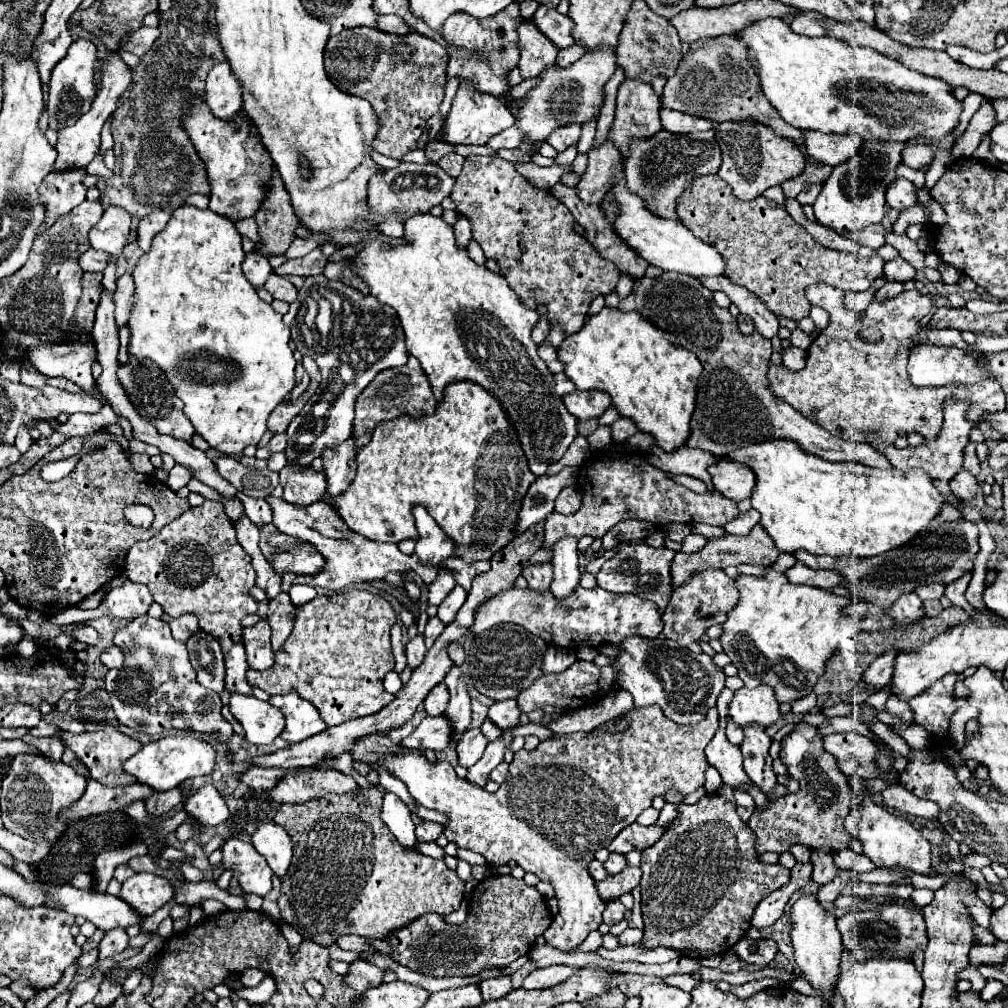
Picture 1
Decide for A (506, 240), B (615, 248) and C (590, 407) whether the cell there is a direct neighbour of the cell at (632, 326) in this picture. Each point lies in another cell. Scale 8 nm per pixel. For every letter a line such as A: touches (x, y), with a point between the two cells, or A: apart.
A: touches (576, 332)
B: apart
C: touches (598, 390)

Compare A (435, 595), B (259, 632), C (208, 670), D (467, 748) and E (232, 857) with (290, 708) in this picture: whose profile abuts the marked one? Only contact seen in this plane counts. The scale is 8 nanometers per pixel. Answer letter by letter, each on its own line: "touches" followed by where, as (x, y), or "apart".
A: apart
B: apart
C: apart
D: apart
E: apart

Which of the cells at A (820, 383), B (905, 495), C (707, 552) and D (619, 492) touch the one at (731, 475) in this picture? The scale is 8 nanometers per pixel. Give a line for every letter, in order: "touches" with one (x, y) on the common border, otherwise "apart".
A: apart
B: touches (749, 467)
C: apart
D: touches (724, 496)

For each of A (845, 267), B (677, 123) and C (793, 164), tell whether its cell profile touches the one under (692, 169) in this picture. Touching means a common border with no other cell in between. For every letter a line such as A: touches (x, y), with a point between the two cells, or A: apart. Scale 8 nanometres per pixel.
A: touches (686, 188)
B: touches (687, 133)
C: touches (719, 147)

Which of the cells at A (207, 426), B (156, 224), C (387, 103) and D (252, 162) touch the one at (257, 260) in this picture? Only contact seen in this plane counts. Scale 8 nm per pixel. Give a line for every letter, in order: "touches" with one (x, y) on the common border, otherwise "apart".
A: touches (244, 274)
B: apart
C: apart
D: apart

